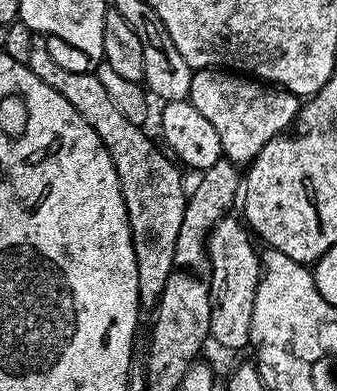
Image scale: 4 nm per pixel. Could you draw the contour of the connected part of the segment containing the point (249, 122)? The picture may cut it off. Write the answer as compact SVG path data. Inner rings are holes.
M216 67L194 70L188 102L193 103L211 125L215 125L224 158L238 165L252 163L267 141L290 130L297 122L297 112L302 104L302 100L290 91Z

